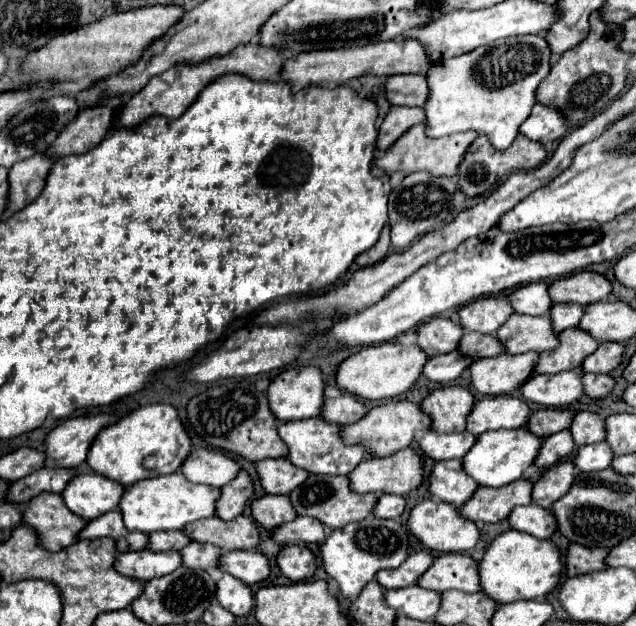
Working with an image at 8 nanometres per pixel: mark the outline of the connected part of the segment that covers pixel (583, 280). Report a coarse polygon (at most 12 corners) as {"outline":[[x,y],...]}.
{"outline":[[578,272],[548,284],[554,304],[580,306],[610,296],[610,282]]}

